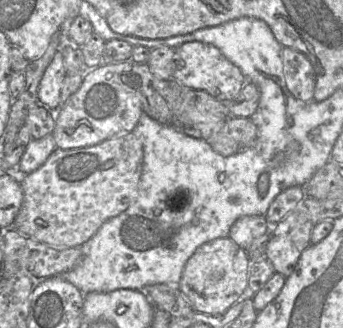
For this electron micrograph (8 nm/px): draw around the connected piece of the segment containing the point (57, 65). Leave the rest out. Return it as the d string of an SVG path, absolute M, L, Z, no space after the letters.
M58 50L46 68L38 88L40 105L47 109L60 106L61 89L67 73L64 67L63 54Z

